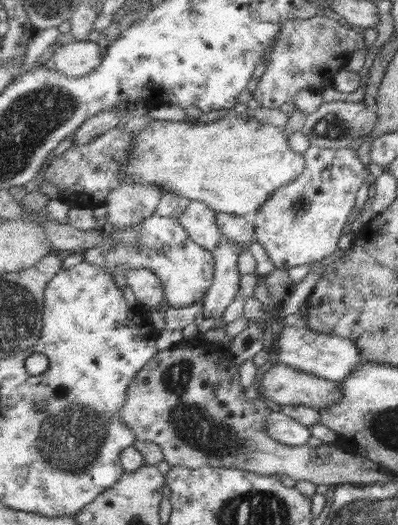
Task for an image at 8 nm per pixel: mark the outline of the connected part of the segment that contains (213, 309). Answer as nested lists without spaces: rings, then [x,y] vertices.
[[[225,237],[218,249],[214,249],[215,282],[203,301],[204,317],[210,316],[211,319],[221,320],[225,310],[238,297],[237,292],[240,292],[243,277],[237,265],[241,251],[241,244]]]

